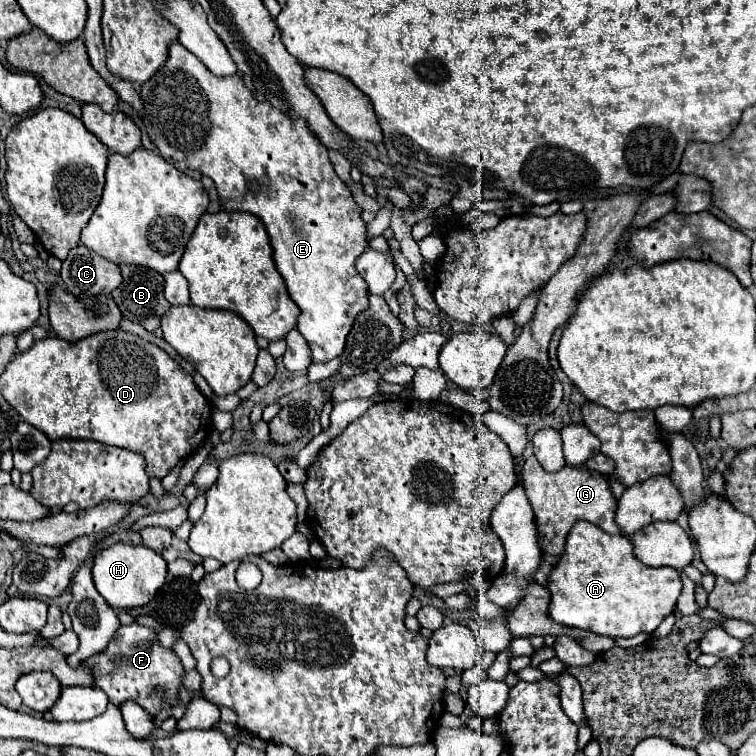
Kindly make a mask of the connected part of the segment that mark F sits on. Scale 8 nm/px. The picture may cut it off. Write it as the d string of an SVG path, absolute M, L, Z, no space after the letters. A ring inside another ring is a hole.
M137 623L121 625L111 643L107 645L107 649L103 653L89 657L85 665L93 671L95 685L99 685L99 689L103 689L109 701L115 701L115 705L133 699L151 715L157 715L163 709L167 709L167 703L177 705L177 691L181 687L183 665L171 649L163 649L157 643L157 633L149 627ZM157 687L165 691L165 701L157 697L155 693Z

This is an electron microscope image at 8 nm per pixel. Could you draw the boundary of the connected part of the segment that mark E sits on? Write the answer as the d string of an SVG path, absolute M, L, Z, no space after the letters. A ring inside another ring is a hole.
M171 41L163 67L143 83L141 99L141 119L161 155L209 175L215 181L225 211L247 211L265 223L275 267L291 299L301 309L297 329L307 339L313 361L339 357L357 313L367 309L367 283L355 269L355 259L367 249L365 221L349 187L337 177L327 149L311 133L305 119L291 119L267 101L257 101L245 83L241 83L239 75L213 75L191 51L183 49L179 41Z

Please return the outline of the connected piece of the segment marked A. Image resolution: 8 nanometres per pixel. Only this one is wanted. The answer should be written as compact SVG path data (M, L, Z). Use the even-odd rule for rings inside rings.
M579 521L567 535L567 545L557 565L549 573L547 589L551 593L549 615L561 625L587 629L607 637L635 637L637 633L651 633L675 609L681 595L681 579L675 569L647 567L633 555L633 545L625 535L609 535L589 521Z

